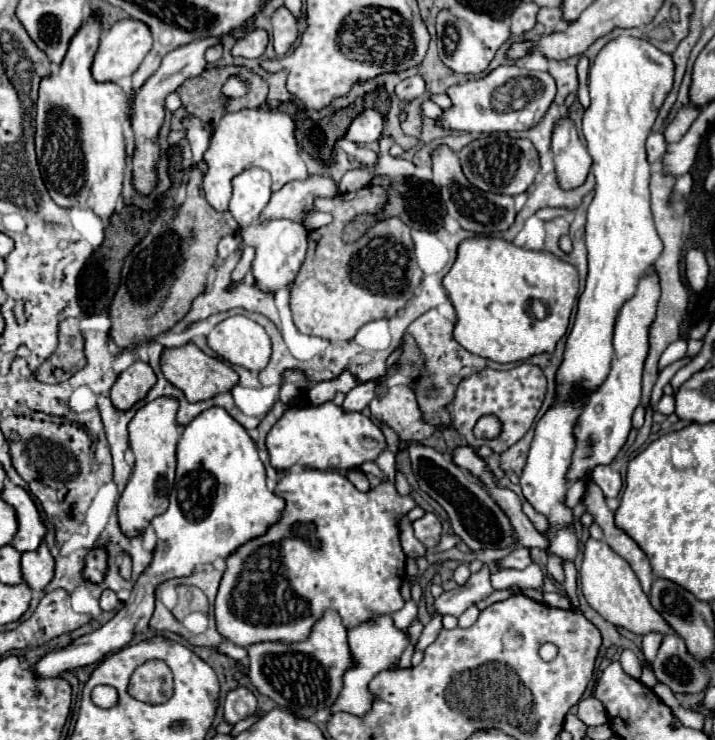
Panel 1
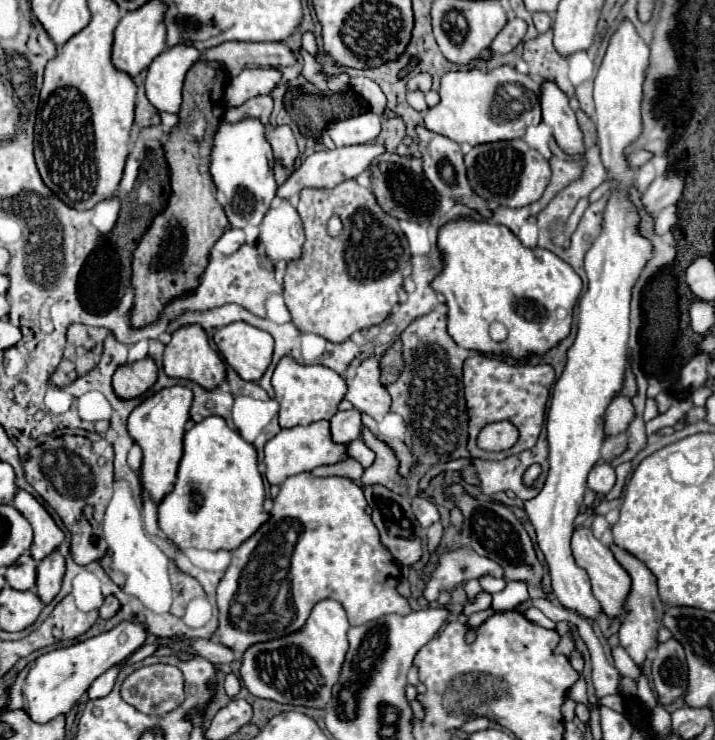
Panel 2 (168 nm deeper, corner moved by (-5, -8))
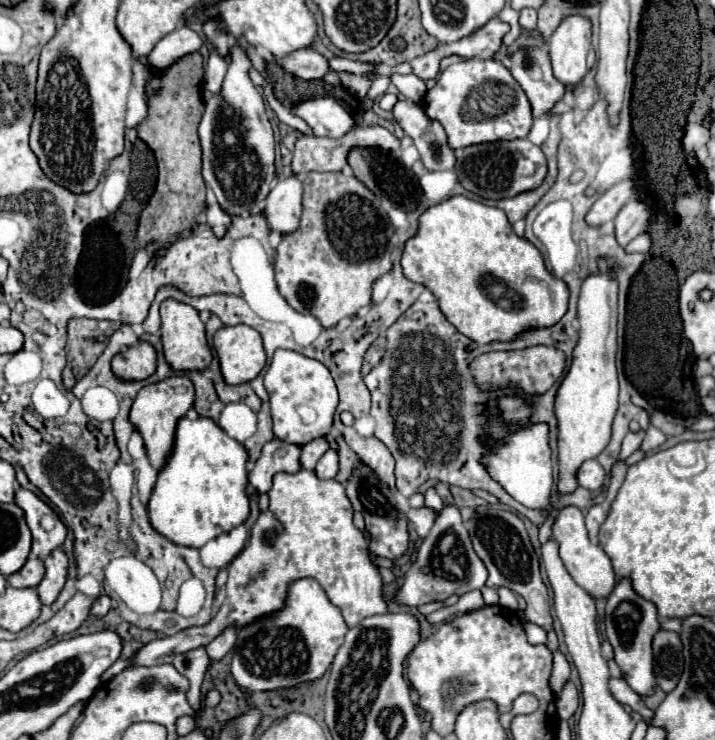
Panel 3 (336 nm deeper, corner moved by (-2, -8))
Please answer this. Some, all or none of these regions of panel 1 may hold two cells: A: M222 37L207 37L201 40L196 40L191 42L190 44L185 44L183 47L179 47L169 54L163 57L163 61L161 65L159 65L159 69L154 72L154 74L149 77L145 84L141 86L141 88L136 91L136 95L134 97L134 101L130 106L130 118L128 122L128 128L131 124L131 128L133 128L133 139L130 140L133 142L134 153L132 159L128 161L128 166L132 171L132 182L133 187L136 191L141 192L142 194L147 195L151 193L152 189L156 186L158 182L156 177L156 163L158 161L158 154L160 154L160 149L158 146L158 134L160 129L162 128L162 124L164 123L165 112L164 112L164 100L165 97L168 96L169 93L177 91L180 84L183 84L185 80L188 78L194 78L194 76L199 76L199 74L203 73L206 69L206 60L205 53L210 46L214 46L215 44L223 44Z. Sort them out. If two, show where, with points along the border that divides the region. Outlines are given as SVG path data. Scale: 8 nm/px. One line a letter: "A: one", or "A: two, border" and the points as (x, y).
A: one

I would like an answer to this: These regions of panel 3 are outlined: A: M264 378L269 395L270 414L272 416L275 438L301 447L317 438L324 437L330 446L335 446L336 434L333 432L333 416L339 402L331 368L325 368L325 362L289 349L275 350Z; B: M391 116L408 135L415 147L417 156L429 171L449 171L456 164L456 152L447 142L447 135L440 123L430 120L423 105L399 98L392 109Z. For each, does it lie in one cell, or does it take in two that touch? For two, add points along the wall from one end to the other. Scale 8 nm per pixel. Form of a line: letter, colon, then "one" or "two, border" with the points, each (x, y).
A: one
B: one

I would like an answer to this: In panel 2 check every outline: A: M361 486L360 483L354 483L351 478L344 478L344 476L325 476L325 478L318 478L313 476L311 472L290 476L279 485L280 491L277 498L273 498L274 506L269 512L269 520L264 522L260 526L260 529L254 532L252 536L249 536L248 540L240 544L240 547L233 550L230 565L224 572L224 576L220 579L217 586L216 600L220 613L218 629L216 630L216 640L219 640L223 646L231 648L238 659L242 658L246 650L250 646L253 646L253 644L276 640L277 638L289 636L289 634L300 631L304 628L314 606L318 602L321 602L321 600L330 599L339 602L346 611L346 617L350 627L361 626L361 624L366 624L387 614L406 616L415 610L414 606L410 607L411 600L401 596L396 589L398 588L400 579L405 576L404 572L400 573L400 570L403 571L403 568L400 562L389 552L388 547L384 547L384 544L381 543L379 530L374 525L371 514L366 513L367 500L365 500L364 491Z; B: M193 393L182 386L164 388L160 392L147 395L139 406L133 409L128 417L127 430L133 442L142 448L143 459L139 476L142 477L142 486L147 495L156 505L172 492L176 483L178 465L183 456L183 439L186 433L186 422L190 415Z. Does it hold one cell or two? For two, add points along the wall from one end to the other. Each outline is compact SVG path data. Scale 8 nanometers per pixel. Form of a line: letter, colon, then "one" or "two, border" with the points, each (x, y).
A: one
B: one

